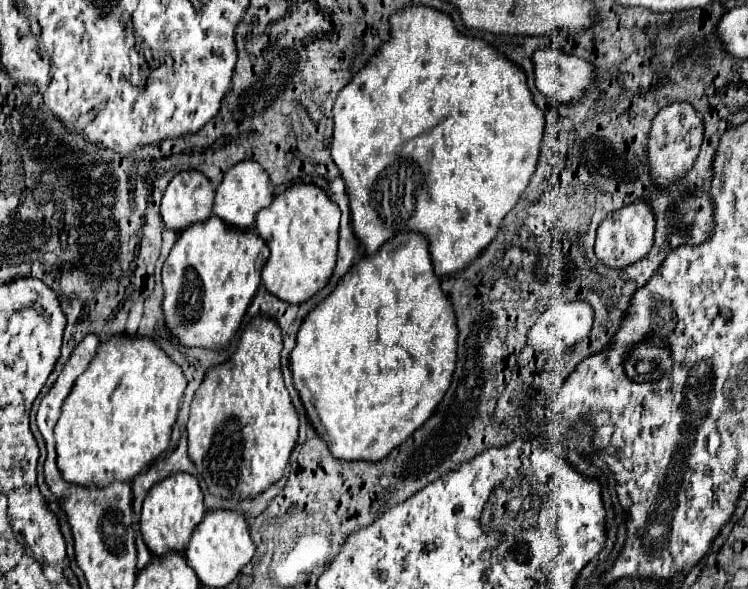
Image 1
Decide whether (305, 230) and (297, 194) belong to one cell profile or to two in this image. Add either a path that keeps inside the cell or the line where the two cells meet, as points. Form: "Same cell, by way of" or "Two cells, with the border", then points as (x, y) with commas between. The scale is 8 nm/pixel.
Same cell, by way of (298, 229)

